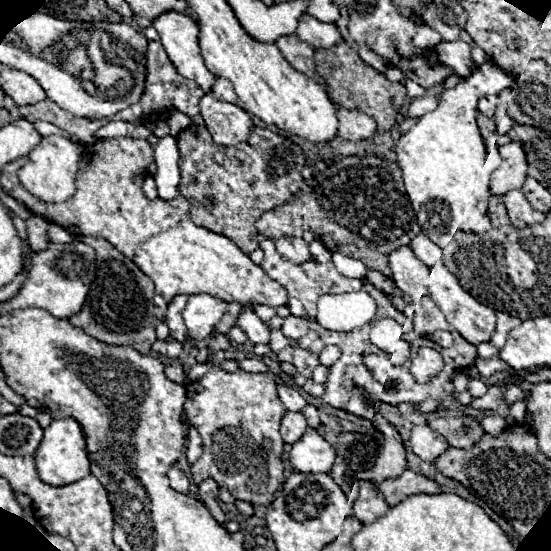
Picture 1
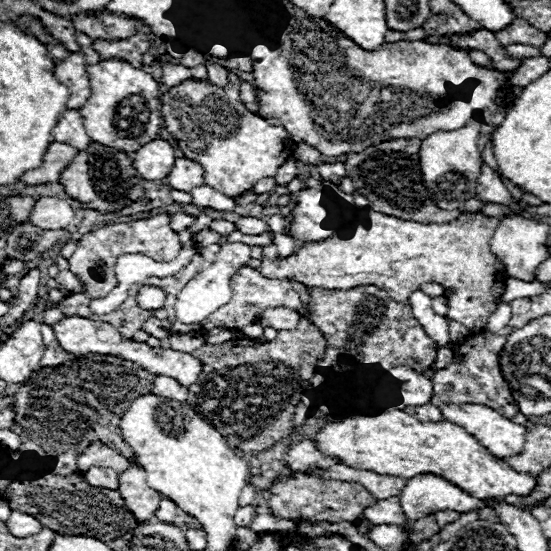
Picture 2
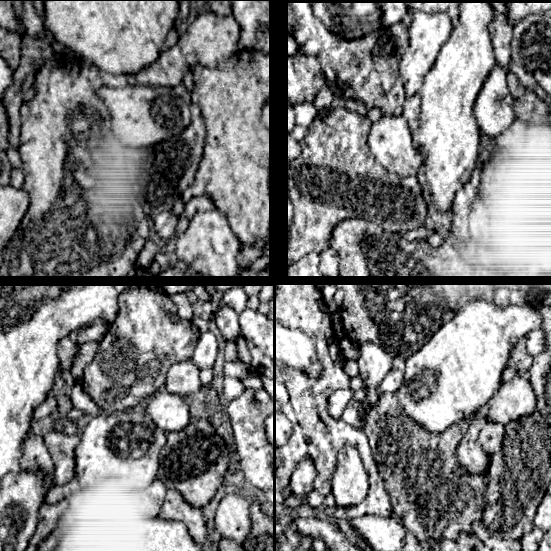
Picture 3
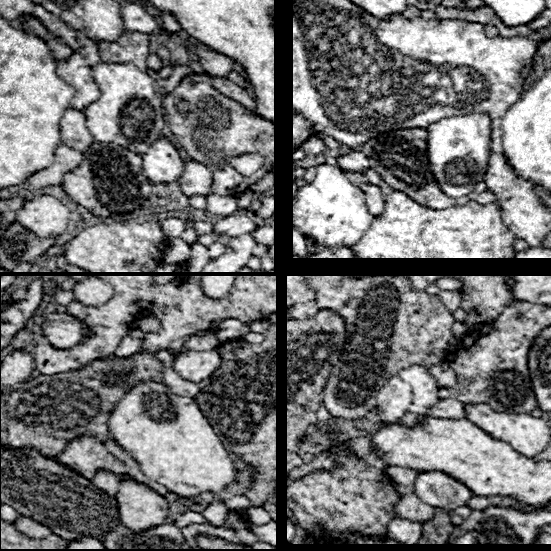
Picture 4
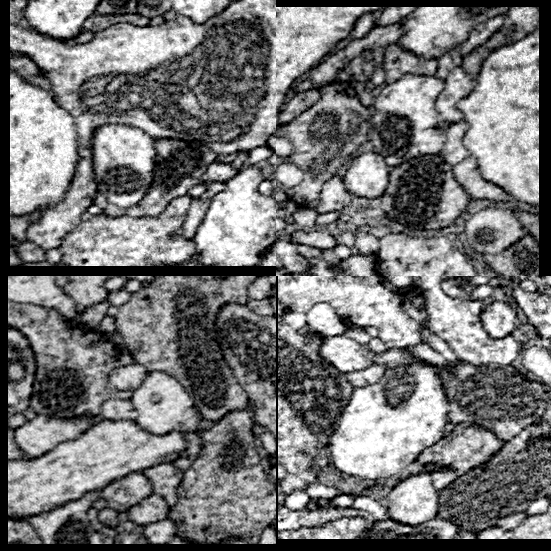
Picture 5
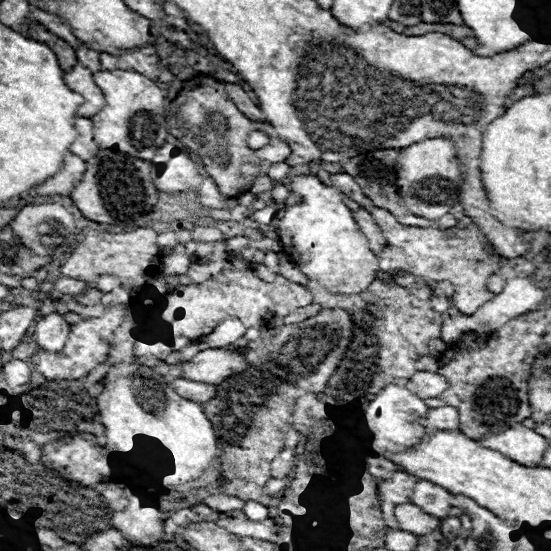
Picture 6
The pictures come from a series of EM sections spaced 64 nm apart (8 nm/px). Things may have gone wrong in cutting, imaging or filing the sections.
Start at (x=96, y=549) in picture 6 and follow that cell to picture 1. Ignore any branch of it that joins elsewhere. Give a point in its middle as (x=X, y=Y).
(x=533, y=94)

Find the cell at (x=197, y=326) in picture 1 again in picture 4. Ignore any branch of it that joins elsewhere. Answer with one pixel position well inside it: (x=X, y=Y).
(x=331, y=210)

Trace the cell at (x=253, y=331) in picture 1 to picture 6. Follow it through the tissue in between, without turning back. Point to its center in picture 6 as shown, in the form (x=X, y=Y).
(x=200, y=234)

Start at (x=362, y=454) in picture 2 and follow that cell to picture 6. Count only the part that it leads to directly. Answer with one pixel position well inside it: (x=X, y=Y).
(x=534, y=499)

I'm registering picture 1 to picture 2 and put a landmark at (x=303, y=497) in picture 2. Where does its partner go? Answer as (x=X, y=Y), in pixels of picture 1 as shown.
(x=371, y=86)

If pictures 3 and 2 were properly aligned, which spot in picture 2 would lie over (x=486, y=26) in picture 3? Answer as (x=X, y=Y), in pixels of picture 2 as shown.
(x=509, y=495)

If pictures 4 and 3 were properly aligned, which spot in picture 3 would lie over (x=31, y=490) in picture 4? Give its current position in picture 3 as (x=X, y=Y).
(x=512, y=510)

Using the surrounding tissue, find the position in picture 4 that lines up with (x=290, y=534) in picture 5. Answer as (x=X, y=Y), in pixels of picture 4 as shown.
(x=263, y=544)

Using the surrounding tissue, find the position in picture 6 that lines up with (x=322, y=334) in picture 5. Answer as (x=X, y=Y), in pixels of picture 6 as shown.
(x=230, y=346)

